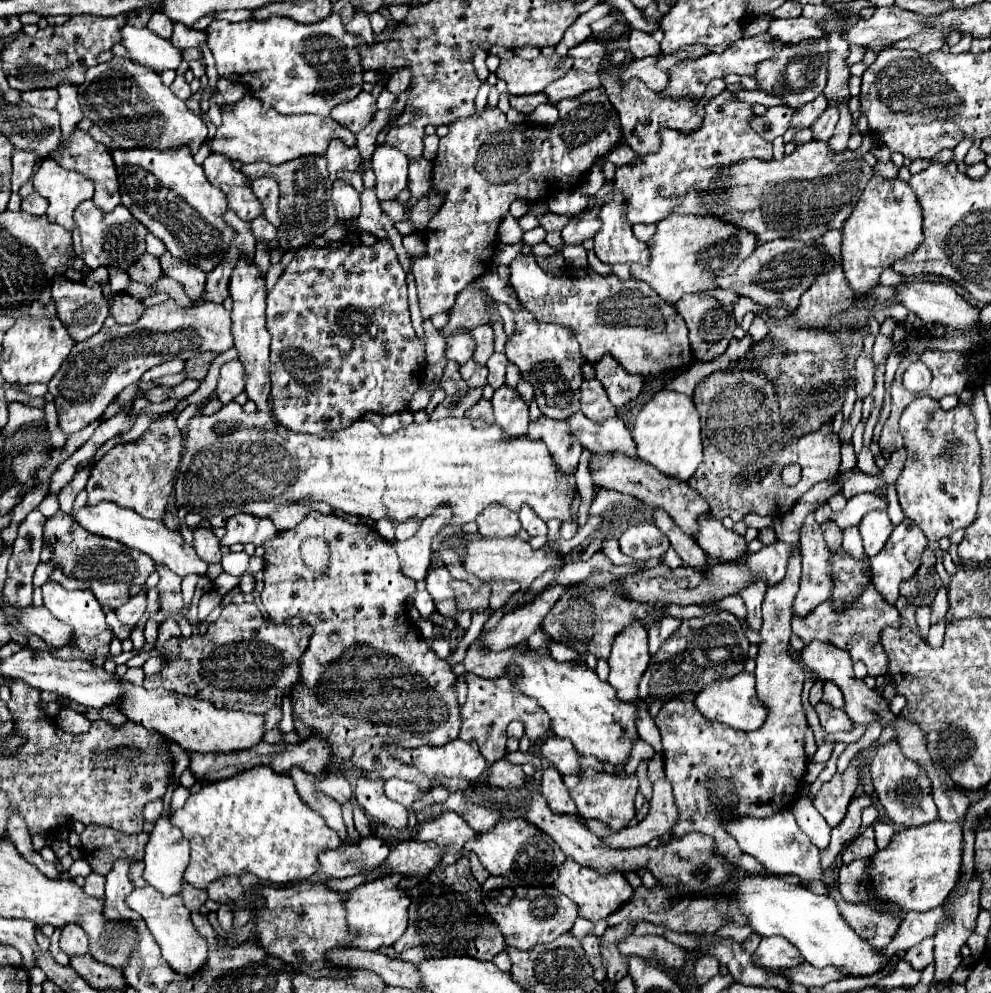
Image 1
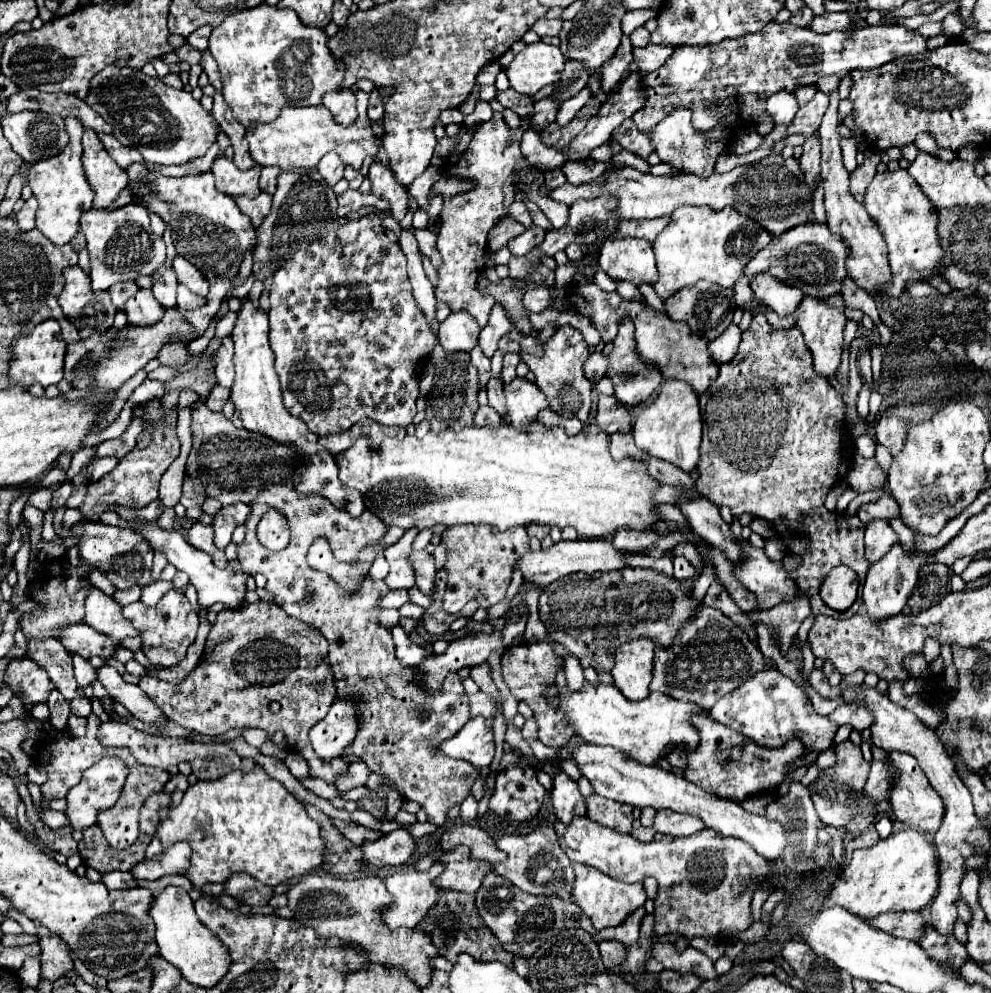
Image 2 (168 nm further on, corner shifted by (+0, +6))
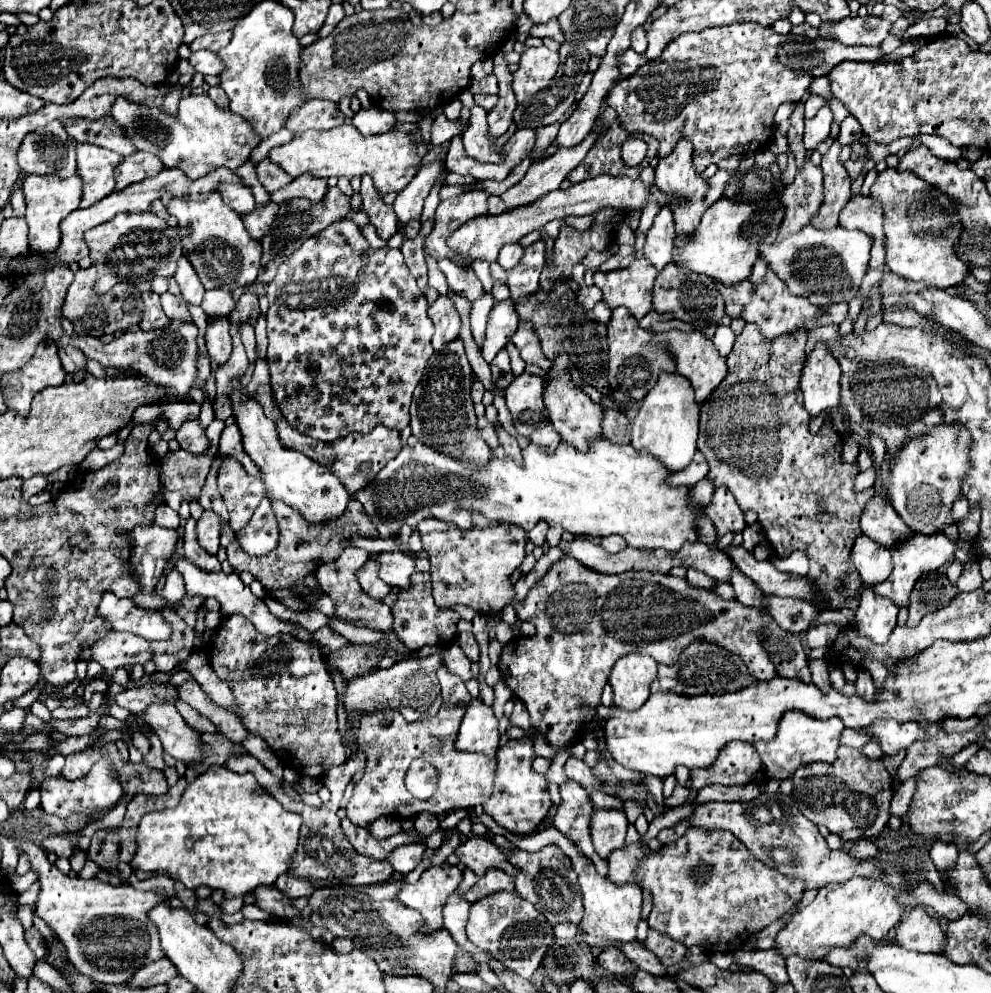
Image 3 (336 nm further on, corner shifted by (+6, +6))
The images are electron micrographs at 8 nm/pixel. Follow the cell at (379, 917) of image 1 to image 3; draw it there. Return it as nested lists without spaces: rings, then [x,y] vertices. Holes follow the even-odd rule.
[[[440,864],[428,868],[416,884],[404,884],[398,892],[398,900],[408,908],[414,908],[422,914],[424,926],[422,932],[440,930],[442,924],[442,906],[446,898],[458,888],[462,880],[460,868],[452,864]]]

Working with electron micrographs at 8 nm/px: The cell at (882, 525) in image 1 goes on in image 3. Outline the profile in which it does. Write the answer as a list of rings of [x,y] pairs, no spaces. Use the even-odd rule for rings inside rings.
[[[860,534],[852,548],[852,562],[864,584],[874,586],[888,578],[892,572],[892,560],[888,548],[874,542],[866,534]]]

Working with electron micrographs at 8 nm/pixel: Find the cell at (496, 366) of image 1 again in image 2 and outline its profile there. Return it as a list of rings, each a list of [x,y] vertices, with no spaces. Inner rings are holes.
[[[492,378],[488,382],[488,404],[498,412],[498,414],[506,414],[506,400],[504,400],[504,392],[502,392],[502,380]]]

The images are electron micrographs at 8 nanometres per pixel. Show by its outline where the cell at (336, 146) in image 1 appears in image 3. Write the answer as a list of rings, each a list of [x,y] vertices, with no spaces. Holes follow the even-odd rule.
[[[302,174],[300,178],[292,180],[288,186],[280,188],[278,192],[274,192],[270,196],[270,200],[276,202],[276,204],[286,202],[286,200],[292,200],[292,198],[322,200],[324,194],[326,194],[326,190],[328,190],[326,178],[320,178],[320,176],[314,176],[314,174]]]

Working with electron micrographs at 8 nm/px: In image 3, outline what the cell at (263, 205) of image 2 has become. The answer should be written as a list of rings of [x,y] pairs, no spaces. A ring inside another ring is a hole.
[[[268,202],[266,206],[256,206],[252,212],[244,214],[242,220],[244,220],[244,226],[248,230],[248,234],[256,240],[262,238],[262,234],[266,234],[274,222],[274,216],[276,216],[276,210],[278,210],[278,204],[274,202]]]

